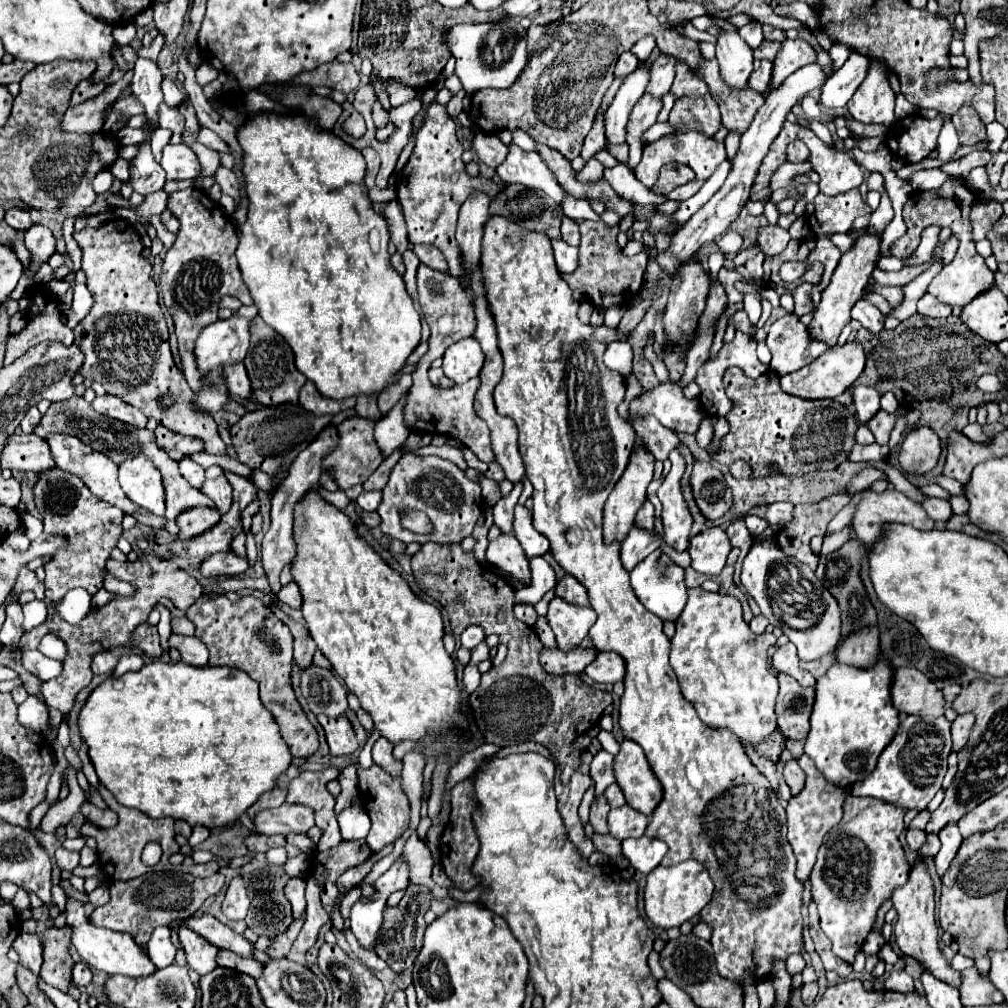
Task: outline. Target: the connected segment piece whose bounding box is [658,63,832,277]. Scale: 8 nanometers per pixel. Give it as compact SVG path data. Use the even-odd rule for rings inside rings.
M810 63L810 65L804 65L800 67L796 73L792 73L778 89L772 89L768 99L764 101L764 105L758 109L752 125L748 127L748 131L742 135L742 141L740 141L740 149L738 153L734 155L734 159L730 161L732 167L730 167L730 173L724 181L724 185L712 195L712 199L700 207L678 231L676 231L676 237L672 237L672 245L668 245L666 251L658 251L658 265L664 273L668 273L670 277L676 273L676 265L680 265L680 261L686 261L688 257L692 257L704 243L712 243L718 235L722 235L730 223L738 217L740 209L744 207L744 203L748 201L750 197L750 187L754 183L754 177L758 173L758 167L762 163L762 159L766 157L772 141L776 139L776 135L780 133L782 129L782 123L786 121L786 115L790 113L790 109L796 105L798 99L802 99L802 95L806 95L808 91L812 89L818 89L826 83L826 79L832 75L832 71L826 75L822 71L822 67L818 63Z

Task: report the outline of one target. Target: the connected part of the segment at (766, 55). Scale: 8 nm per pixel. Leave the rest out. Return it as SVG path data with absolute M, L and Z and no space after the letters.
M762 41L762 45L758 49L754 49L754 57L772 61L778 51L780 51L780 43L776 43L776 41Z

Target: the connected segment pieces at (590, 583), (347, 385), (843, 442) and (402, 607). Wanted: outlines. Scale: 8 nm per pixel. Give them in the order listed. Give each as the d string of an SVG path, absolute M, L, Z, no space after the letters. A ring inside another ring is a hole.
M490 217L484 225L484 237L482 237L482 273L484 273L484 285L486 285L486 295L488 295L488 303L490 303L490 311L494 315L494 321L496 321L496 329L498 329L498 345L500 345L500 351L502 351L502 357L504 357L504 377L502 381L498 383L496 391L494 391L494 401L496 401L496 409L500 415L504 417L510 417L516 427L518 427L518 445L520 445L520 455L524 459L524 465L526 465L526 475L530 479L530 483L534 485L534 493L532 493L532 499L534 499L534 511L532 511L532 521L534 521L534 527L538 533L542 533L548 541L550 541L550 553L554 555L556 563L570 575L574 575L588 591L588 599L590 599L590 607L598 613L598 619L596 623L590 627L590 633L588 637L592 639L592 645L596 647L596 651L614 651L618 653L624 663L626 663L626 677L624 677L624 685L626 685L626 691L622 695L622 703L620 703L620 727L622 727L622 735L626 739L632 739L636 741L648 761L650 761L650 767L652 771L656 773L656 777L660 779L662 787L664 787L664 799L662 803L656 807L654 815L650 817L650 825L646 829L646 835L648 837L658 837L662 841L668 843L668 853L662 861L662 865L666 867L672 867L672 865L678 865L686 859L696 859L700 861L714 885L716 885L716 891L712 895L712 901L700 911L700 919L704 923L708 923L712 927L712 947L714 947L714 957L716 957L716 967L718 967L718 973L724 977L724 979L730 979L730 981L736 981L736 983L742 983L742 975L744 971L748 969L750 975L758 979L766 979L772 971L772 959L778 957L778 959L786 959L788 955L792 953L802 953L802 947L804 947L804 941L802 941L802 913L800 913L800 907L802 907L802 883L796 879L796 857L794 857L794 851L786 839L786 811L778 799L778 795L774 793L774 789L770 789L770 781L750 763L748 755L744 753L744 747L740 741L736 741L736 737L732 737L732 733L724 731L724 729L708 729L708 725L704 725L704 721L700 721L700 717L696 717L696 709L692 709L692 703L688 699L684 699L684 695L680 693L680 687L678 687L678 681L676 681L676 673L672 671L670 667L670 661L668 661L668 653L670 653L670 639L664 635L662 631L662 621L660 617L656 617L654 613L648 613L648 609L644 609L644 605L640 605L638 597L632 593L632 587L630 587L630 575L628 571L624 569L622 561L620 561L620 543L618 541L612 541L610 545L604 543L604 537L602 537L602 511L604 511L604 501L606 497L610 495L610 491L614 489L614 485L618 483L618 479L622 477L626 465L628 465L628 459L630 459L630 453L632 453L632 447L634 447L634 441L636 441L636 431L632 429L630 423L626 423L620 415L618 415L618 405L624 401L624 393L626 393L626 379L624 375L608 369L602 361L602 355L606 351L606 343L600 343L600 345L592 345L594 343L594 329L590 325L584 325L580 319L578 319L578 301L572 297L572 289L568 287L568 283L560 277L558 269L556 269L556 263L554 263L554 255L552 255L552 245L550 245L550 239L542 233L532 233L532 231L526 231L522 227L518 227L516 223L504 219L504 217ZM696 759L698 761L698 767L702 769L702 777L704 777L704 783L700 789L692 787L688 777L686 777L686 765L688 761Z
M274 113L254 115L246 125L238 129L238 141L244 151L244 175L246 175L246 193L250 205L248 205L248 221L242 227L238 227L240 245L236 249L236 257L242 271L242 279L254 299L254 305L260 309L260 317L288 341L288 345L296 353L294 355L296 369L300 369L300 373L304 373L306 379L312 381L324 397L340 401L360 395L380 395L384 389L388 389L398 381L396 375L402 371L406 359L420 343L422 327L420 327L420 315L406 293L404 281L390 263L386 221L372 209L372 201L368 199L368 189L362 181L366 173L364 157L360 155L360 151L352 149L342 139L338 139L334 133L320 133L316 125L312 125L312 121L308 121L304 115L284 115L284 117L278 117Z
M728 367L722 381L728 399L732 399L734 405L726 415L730 431L720 441L716 451L708 449L714 461L728 467L742 459L752 467L752 477L762 477L768 473L772 463L778 467L778 473L798 477L820 469L834 469L828 465L840 465L846 461L852 433L856 431L858 423L844 405L836 403L834 399L806 401L792 397L780 389L780 379L772 371L766 371L758 379L750 379L738 367Z
M314 489L310 493L306 493L306 497L296 505L296 519L294 519L294 537L296 537L296 545L298 545L298 555L296 559L292 561L292 577L294 581L300 585L300 591L302 591L302 597L304 597L304 605L302 605L302 613L304 613L304 619L306 619L306 625L310 629L310 635L316 643L316 647L324 653L324 657L332 663L334 667L334 673L340 675L348 687L350 693L354 693L358 699L360 699L360 707L370 713L372 721L374 721L374 727L380 731L380 737L388 739L392 745L398 745L400 741L422 741L424 737L432 735L432 737L440 737L444 735L446 731L450 729L460 729L462 733L468 729L468 717L466 713L462 711L462 693L458 689L458 681L456 681L456 667L454 667L454 659L446 653L444 649L444 643L442 643L442 637L444 637L444 625L442 625L442 615L440 611L430 605L430 603L424 603L422 599L418 599L408 583L392 569L388 567L380 555L364 541L358 537L356 533L356 527L354 523L350 521L348 515L344 515L340 509L336 509L334 505L326 503Z

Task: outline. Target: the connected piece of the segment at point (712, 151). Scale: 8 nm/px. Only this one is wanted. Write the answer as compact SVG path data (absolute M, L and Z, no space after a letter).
M686 131L686 133L672 133L672 135L666 135L666 137L660 137L658 141L650 141L650 143L644 143L644 157L640 161L640 165L634 169L634 175L638 177L638 181L646 183L648 187L654 185L656 181L656 175L650 175L650 167L662 167L670 161L678 161L678 163L684 163L684 165L690 165L690 169L696 173L694 181L686 183L686 185L680 185L676 191L668 193L666 199L672 199L672 201L684 201L688 197L692 197L694 193L698 193L698 189L704 185L704 181L714 173L714 169L726 159L726 149L724 149L724 141L716 141L714 137L708 137L700 131Z

